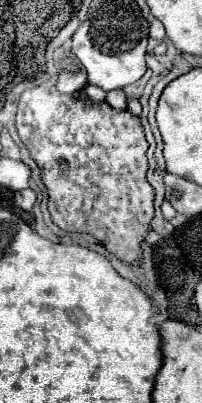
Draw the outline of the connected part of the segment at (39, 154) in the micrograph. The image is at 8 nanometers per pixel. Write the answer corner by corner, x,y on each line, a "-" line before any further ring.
57,77
26,90
20,98
16,126
30,156
42,170
42,182
50,194
50,216
64,232
86,232
96,236
112,254
130,264
138,264
142,250
140,242
150,230
154,216
154,188
146,182
146,150
142,122
130,112
114,110
110,104
92,102
84,92
60,94
56,90

